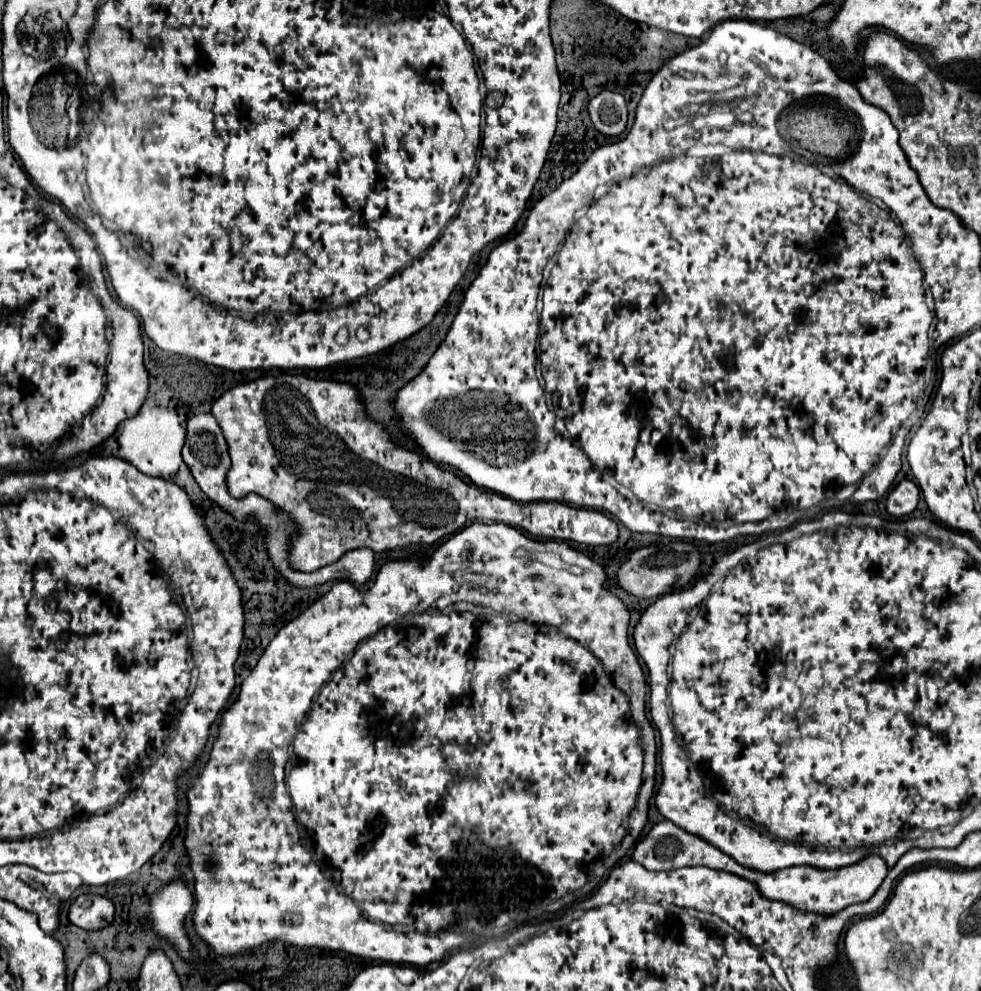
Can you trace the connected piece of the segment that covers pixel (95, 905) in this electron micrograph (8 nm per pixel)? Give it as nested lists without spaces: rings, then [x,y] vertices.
[[[78,895],[70,905],[68,919],[86,931],[104,929],[114,921],[114,905],[100,895]]]

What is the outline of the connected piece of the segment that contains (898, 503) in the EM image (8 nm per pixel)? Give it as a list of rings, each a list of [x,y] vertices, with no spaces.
[[[900,481],[890,493],[888,493],[888,499],[886,499],[886,509],[892,517],[904,517],[904,515],[910,515],[916,505],[918,505],[918,499],[920,499],[920,489],[914,481]]]

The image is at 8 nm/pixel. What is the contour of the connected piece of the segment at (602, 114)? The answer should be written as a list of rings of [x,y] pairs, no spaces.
[[[602,91],[588,103],[588,115],[594,127],[604,135],[620,135],[626,129],[628,109],[622,95],[614,91]]]

